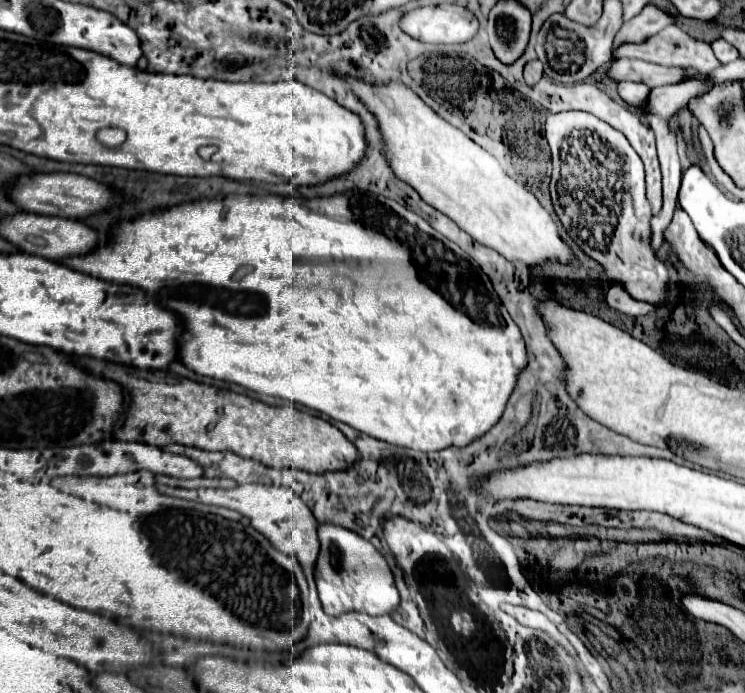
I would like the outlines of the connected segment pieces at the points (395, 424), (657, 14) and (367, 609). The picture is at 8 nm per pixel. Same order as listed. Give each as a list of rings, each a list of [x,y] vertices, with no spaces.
[[[352,192],[352,194],[336,194],[332,198],[312,198],[312,200],[300,200],[294,196],[222,196],[222,198],[214,198],[214,200],[206,200],[206,202],[190,202],[190,204],[182,204],[182,206],[174,206],[170,210],[158,212],[158,214],[148,214],[144,218],[138,218],[134,222],[122,222],[120,226],[116,226],[110,234],[116,234],[116,242],[112,242],[112,246],[108,246],[108,250],[100,250],[100,254],[96,254],[96,258],[74,258],[72,262],[64,262],[66,266],[86,272],[90,276],[96,278],[104,278],[108,282],[120,282],[120,284],[134,284],[142,290],[146,290],[146,294],[150,294],[154,300],[158,300],[162,306],[174,310],[176,314],[180,314],[180,318],[186,322],[186,332],[180,336],[180,360],[194,370],[196,374],[202,376],[212,376],[216,380],[226,380],[226,382],[236,382],[244,388],[250,388],[258,394],[268,394],[268,396],[280,396],[292,402],[300,402],[308,408],[314,408],[326,416],[330,416],[332,420],[344,422],[372,438],[384,440],[388,444],[396,444],[402,448],[410,448],[410,450],[420,450],[420,452],[436,452],[436,450],[444,450],[450,446],[468,446],[472,440],[484,436],[504,414],[506,402],[510,398],[510,394],[516,388],[518,382],[518,374],[528,366],[528,356],[526,356],[526,346],[520,334],[520,328],[516,326],[516,322],[510,318],[508,310],[504,308],[504,304],[500,302],[498,294],[492,288],[492,282],[488,280],[488,276],[478,268],[478,264],[454,242],[450,242],[448,238],[444,238],[442,234],[438,234],[424,218],[420,218],[418,214],[410,212],[408,208],[400,206],[398,202],[384,198],[384,196],[376,196],[376,194],[360,194],[360,192]]]
[[[648,4],[638,16],[624,22],[624,26],[618,30],[614,38],[614,48],[624,42],[646,42],[650,36],[658,34],[670,24],[676,24],[676,18],[672,14],[664,12],[656,4]]]
[[[320,524],[318,534],[320,556],[316,562],[316,586],[324,612],[334,618],[346,612],[390,616],[400,604],[400,594],[386,558],[368,540],[350,530],[332,524]]]

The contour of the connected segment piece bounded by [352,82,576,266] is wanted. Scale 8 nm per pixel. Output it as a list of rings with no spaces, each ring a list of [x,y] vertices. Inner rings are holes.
[[[354,82],[352,88],[380,122],[388,164],[424,202],[452,218],[474,240],[500,252],[510,262],[522,262],[526,266],[540,266],[546,262],[568,266],[576,262],[576,254],[560,238],[558,224],[538,198],[526,186],[510,178],[494,156],[442,120],[410,88],[392,82],[382,88]]]

